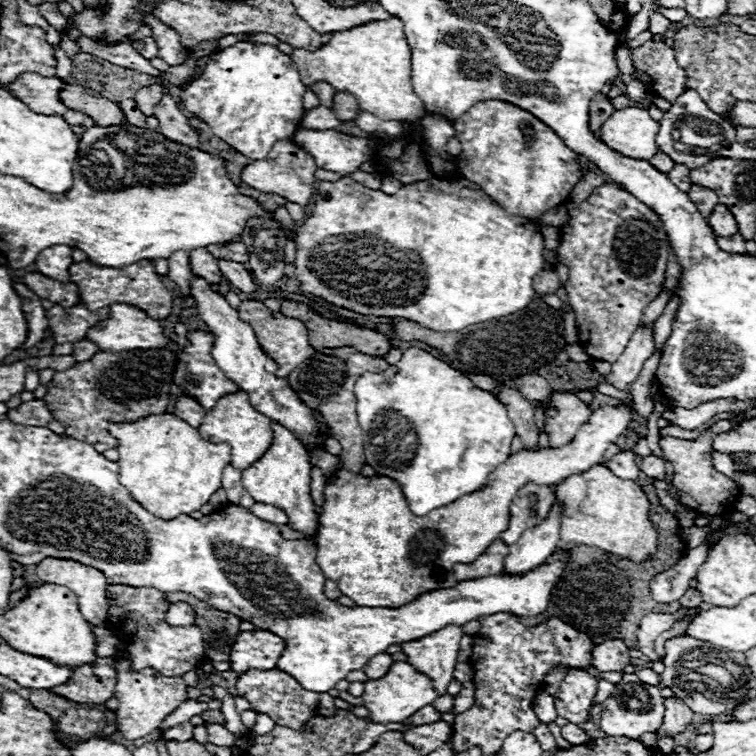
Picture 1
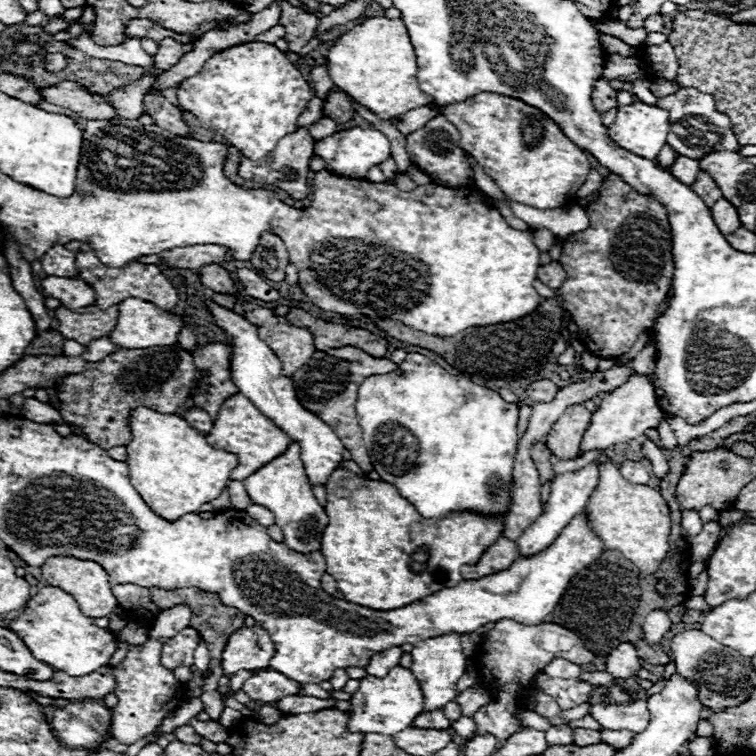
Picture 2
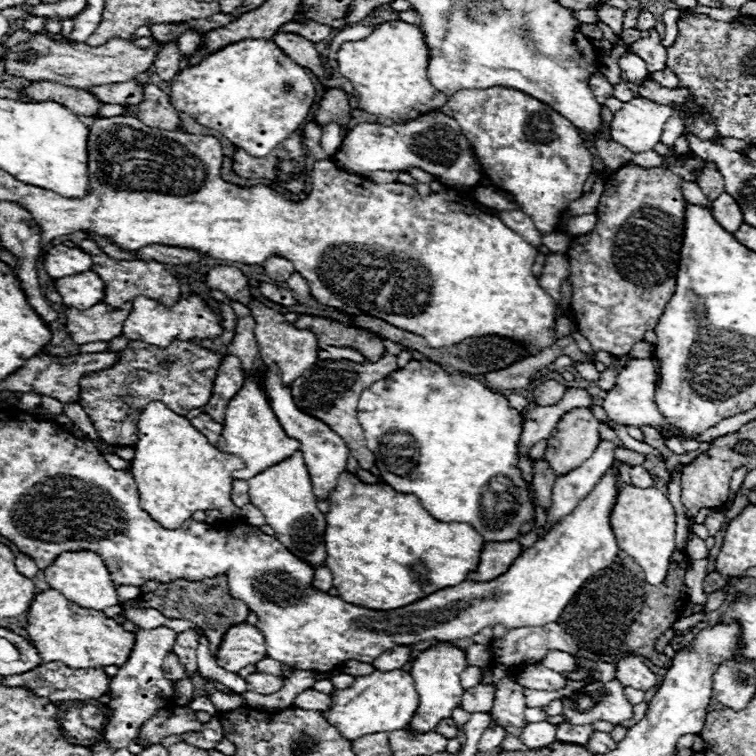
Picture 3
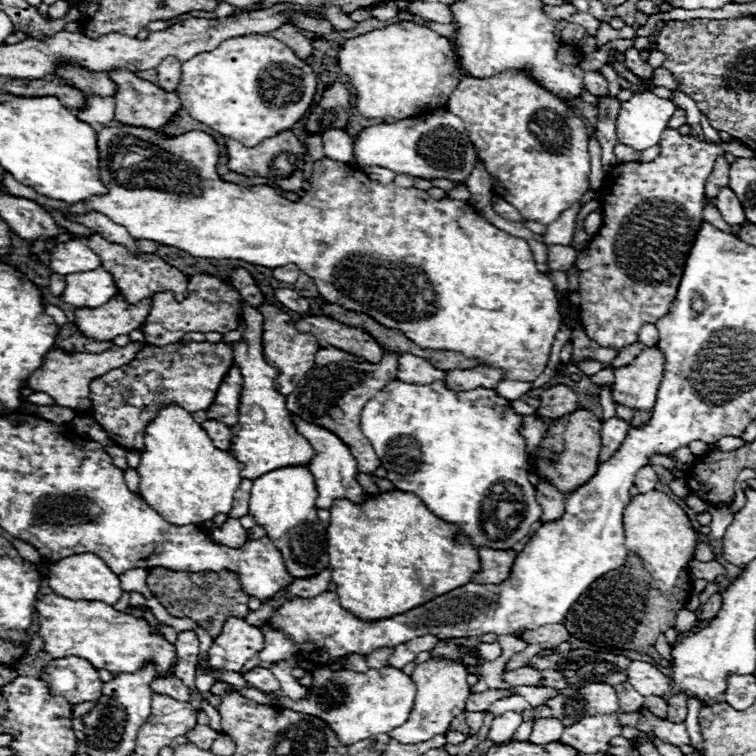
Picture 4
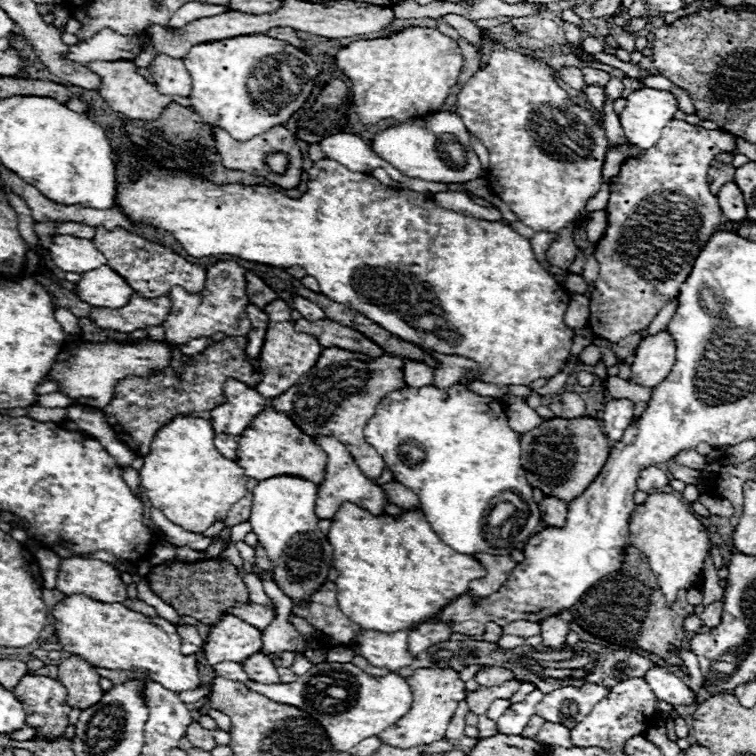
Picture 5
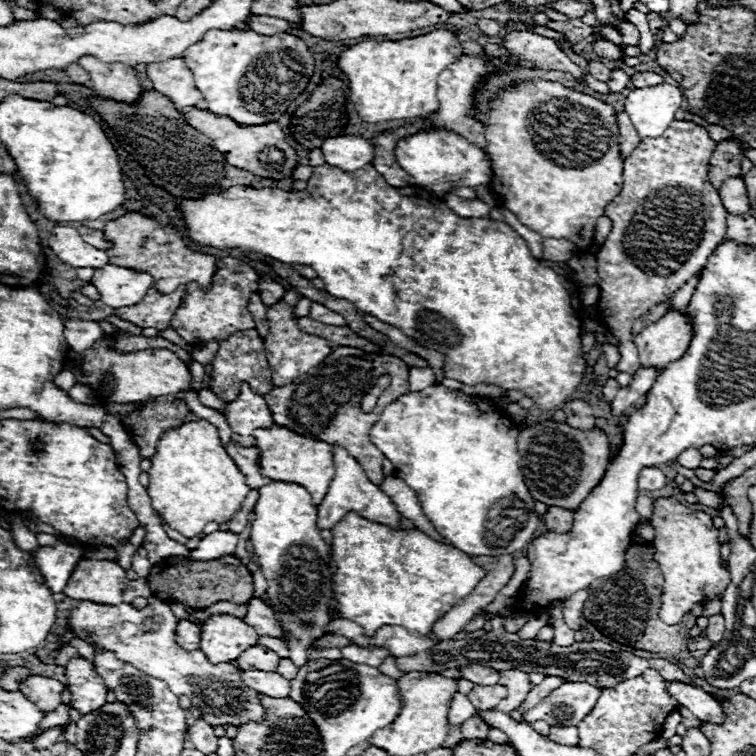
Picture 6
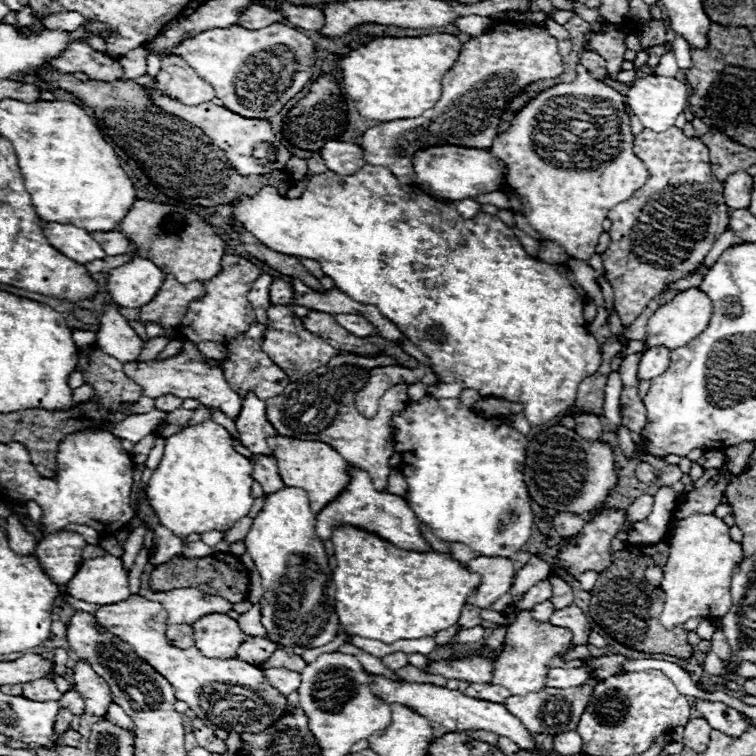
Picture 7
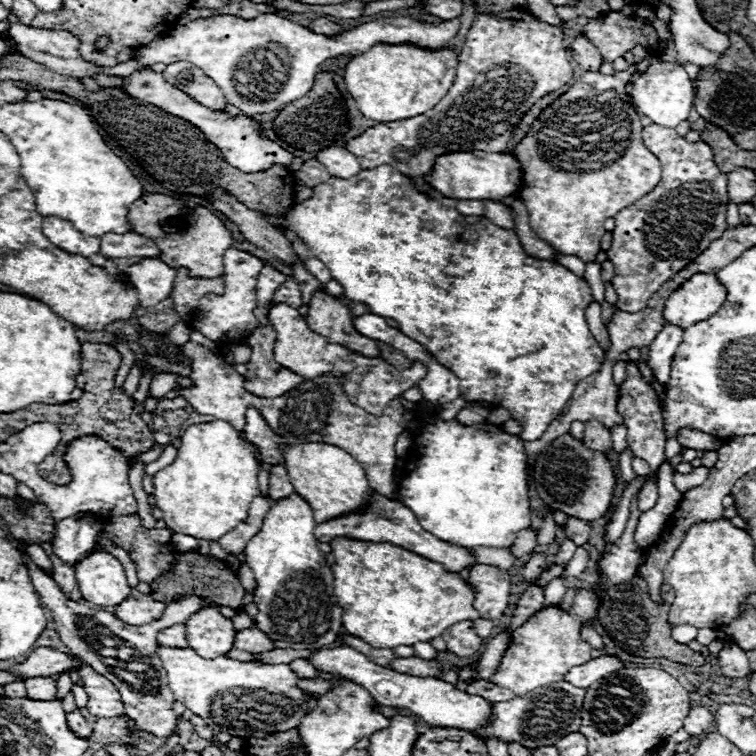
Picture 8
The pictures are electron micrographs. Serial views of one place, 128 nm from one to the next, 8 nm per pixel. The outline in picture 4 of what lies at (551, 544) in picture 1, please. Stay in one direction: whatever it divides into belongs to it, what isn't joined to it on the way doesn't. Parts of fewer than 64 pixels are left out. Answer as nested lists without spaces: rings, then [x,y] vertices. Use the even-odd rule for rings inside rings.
[[[608,418],[602,422],[602,452],[600,452],[600,464],[606,462],[624,442],[628,434],[628,424],[620,418]]]

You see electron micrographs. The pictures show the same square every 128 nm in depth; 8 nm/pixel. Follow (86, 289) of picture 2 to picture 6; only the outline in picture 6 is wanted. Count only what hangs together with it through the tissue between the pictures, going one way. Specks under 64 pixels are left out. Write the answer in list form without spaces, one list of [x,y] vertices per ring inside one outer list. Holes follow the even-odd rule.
[[[106,264],[94,272],[90,282],[98,288],[102,304],[122,308],[140,302],[140,298],[154,284],[154,278],[148,272],[136,272],[122,266]]]

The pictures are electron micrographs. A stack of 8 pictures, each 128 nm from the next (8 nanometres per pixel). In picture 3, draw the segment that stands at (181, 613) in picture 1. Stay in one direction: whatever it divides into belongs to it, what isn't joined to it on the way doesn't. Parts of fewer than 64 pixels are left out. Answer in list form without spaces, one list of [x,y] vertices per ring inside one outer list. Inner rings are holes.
[[[166,626],[152,628],[152,630],[140,630],[136,634],[136,644],[134,644],[134,650],[132,650],[128,662],[110,680],[110,690],[108,690],[110,702],[106,704],[110,716],[106,718],[102,738],[114,752],[122,750],[122,748],[128,748],[128,744],[134,738],[138,738],[140,726],[156,710],[166,708],[166,706],[172,704],[168,698],[174,694],[174,682],[164,678],[162,662],[164,662],[166,654],[170,652],[174,640],[176,640],[176,632],[166,628]]]

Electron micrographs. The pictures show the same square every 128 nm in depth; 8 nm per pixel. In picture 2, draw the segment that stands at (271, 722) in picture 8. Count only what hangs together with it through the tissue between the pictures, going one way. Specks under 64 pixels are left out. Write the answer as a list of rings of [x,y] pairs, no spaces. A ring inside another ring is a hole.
[[[46,586],[26,604],[26,610],[12,622],[18,638],[32,650],[34,658],[50,664],[56,670],[64,670],[72,676],[90,674],[108,664],[112,654],[118,650],[118,642],[110,630],[98,628],[94,618],[82,614],[76,600],[60,588]]]

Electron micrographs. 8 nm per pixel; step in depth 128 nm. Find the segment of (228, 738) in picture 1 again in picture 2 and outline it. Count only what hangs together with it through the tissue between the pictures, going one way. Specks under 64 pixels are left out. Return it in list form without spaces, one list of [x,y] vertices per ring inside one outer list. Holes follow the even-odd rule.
[[[190,718],[190,722],[188,722],[188,726],[192,726],[200,736],[206,736],[206,738],[210,738],[212,742],[226,742],[226,738],[228,738],[228,730],[224,728],[224,726],[220,726],[218,722],[214,722],[214,720],[208,720],[208,722],[200,722],[200,720],[196,720],[196,718]]]

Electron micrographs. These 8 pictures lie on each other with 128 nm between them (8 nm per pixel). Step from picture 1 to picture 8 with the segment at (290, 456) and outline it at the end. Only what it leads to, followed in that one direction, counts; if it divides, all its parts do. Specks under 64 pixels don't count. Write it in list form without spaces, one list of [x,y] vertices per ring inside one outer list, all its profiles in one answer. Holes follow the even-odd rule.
[[[292,494],[274,502],[260,534],[244,550],[258,584],[254,590],[254,604],[258,606],[256,626],[270,636],[276,648],[318,650],[336,642],[342,630],[342,610],[332,592],[334,576],[324,560],[324,552],[318,548],[314,526],[316,522],[308,502]],[[306,612],[308,616],[304,616]]]

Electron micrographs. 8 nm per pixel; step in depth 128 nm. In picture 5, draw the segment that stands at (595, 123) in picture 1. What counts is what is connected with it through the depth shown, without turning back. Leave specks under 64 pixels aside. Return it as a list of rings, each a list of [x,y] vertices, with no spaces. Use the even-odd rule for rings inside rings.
[[[586,66],[586,68],[582,68],[582,72],[584,72],[586,84],[594,84],[594,86],[602,86],[602,88],[604,88],[606,82],[610,80],[610,74],[604,72],[604,70],[598,70],[598,68]]]

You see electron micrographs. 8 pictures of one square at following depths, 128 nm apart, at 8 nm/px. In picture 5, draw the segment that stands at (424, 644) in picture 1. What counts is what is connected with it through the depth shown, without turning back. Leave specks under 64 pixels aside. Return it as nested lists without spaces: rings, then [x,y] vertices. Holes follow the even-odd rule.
[[[416,670],[410,678],[406,678],[406,682],[414,694],[412,708],[408,710],[406,718],[400,718],[394,726],[390,726],[390,730],[384,730],[378,738],[382,740],[382,744],[396,748],[412,748],[444,740],[446,726],[454,716],[458,702],[466,698],[464,682],[454,670]]]

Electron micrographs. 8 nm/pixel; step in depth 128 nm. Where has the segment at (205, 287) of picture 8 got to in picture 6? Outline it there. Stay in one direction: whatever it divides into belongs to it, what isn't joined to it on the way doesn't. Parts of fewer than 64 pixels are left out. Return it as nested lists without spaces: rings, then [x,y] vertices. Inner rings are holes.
[[[152,286],[148,290],[148,294],[138,302],[138,304],[132,304],[132,306],[126,306],[126,308],[120,308],[116,312],[116,316],[136,324],[136,326],[142,326],[142,328],[156,328],[156,330],[166,330],[170,328],[170,320],[174,318],[178,306],[182,304],[186,296],[186,288],[178,288],[170,294],[160,294],[156,290],[156,286]]]

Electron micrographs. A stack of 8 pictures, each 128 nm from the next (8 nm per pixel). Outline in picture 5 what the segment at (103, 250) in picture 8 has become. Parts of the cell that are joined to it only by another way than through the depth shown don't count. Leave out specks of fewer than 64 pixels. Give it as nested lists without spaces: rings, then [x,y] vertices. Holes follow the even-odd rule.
[[[66,222],[66,224],[60,224],[58,234],[70,234],[70,236],[76,236],[76,238],[86,238],[86,240],[92,240],[96,230],[92,226],[82,226],[82,224],[76,224],[76,222]]]

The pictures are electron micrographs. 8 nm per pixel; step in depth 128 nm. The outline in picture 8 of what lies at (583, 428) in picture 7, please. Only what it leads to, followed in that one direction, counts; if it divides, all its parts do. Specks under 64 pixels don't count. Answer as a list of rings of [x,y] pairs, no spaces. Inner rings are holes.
[[[586,422],[584,424],[584,444],[590,450],[598,450],[598,452],[608,452],[612,448],[612,438],[610,438],[610,430],[604,428],[600,422]]]

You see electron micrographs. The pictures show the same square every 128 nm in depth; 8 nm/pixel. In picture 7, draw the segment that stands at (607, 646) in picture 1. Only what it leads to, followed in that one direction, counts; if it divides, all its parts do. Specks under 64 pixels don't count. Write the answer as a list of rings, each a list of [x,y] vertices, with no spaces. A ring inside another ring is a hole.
[[[698,700],[696,706],[698,706],[700,716],[704,716],[714,730],[720,730],[726,736],[740,736],[748,730],[746,718],[738,710],[722,704],[722,702]]]

